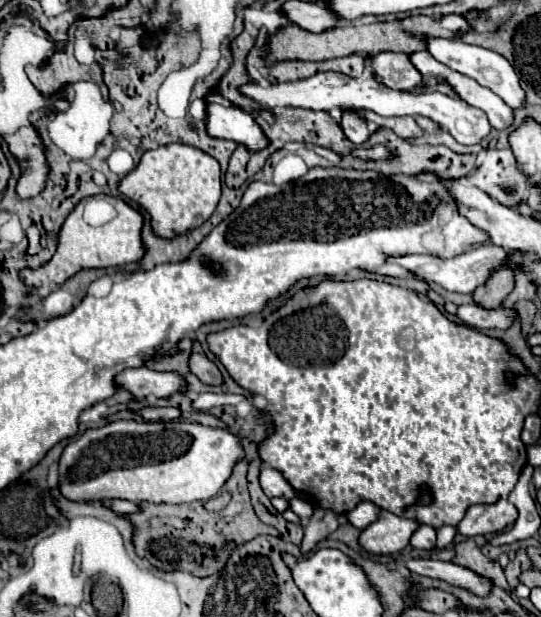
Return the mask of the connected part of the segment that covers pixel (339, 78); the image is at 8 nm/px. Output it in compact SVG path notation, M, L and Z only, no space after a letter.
M317 73L313 77L309 77L307 81L295 81L295 83L269 83L267 79L259 79L245 83L239 87L239 93L257 101L261 105L261 109L265 111L273 111L273 107L283 107L283 105L291 105L291 107L301 107L301 109L311 109L311 111L329 111L333 107L355 107L359 111L363 109L371 109L379 115L425 115L433 121L437 121L445 131L449 131L459 143L463 145L473 145L479 143L491 129L485 113L481 113L481 109L467 105L461 99L453 99L441 93L429 92L423 95L411 95L411 93L403 93L403 91L395 91L389 89L381 83L377 83L375 79L351 79L343 73Z

